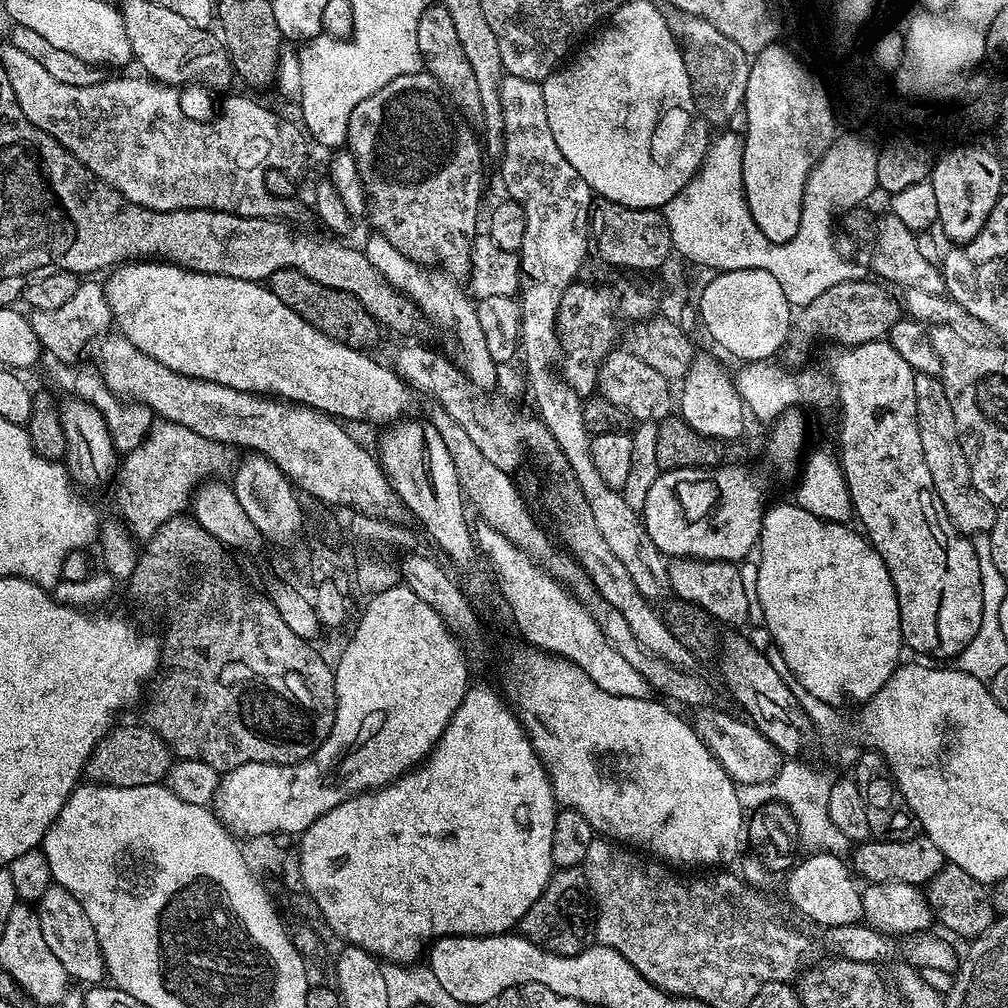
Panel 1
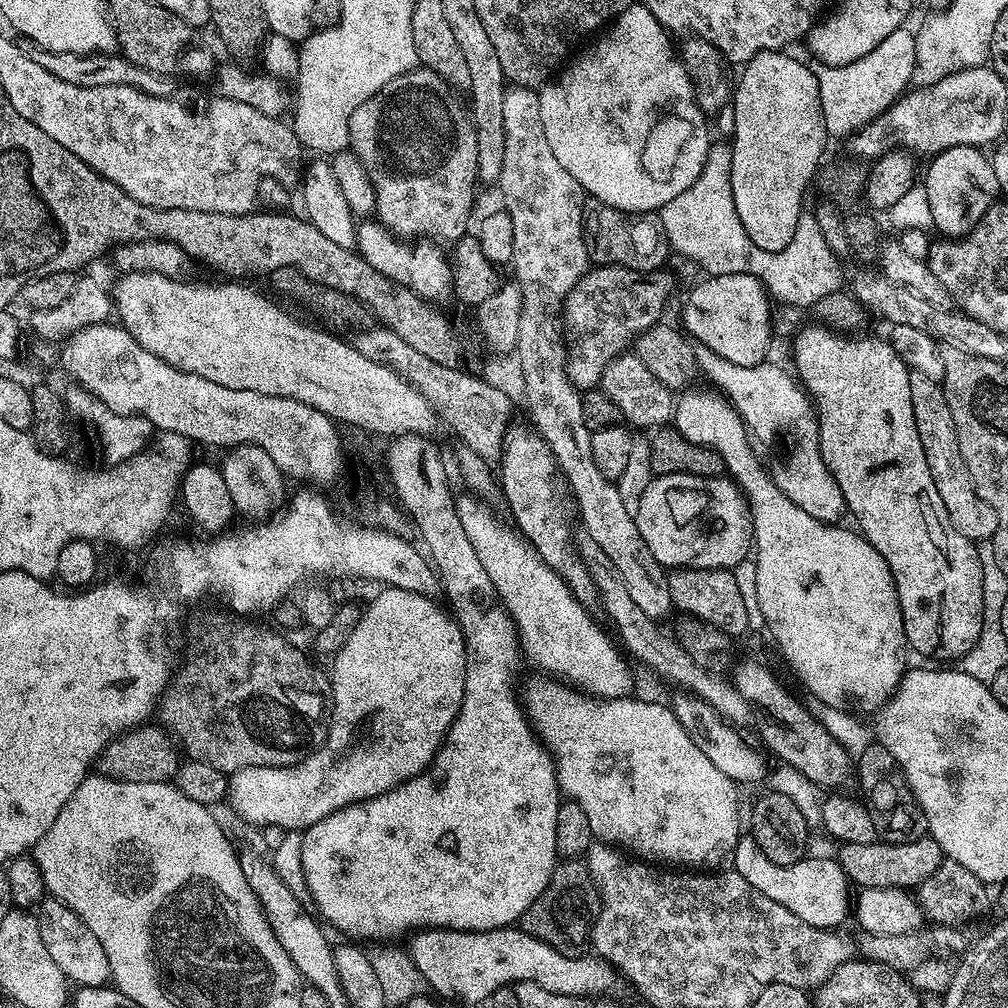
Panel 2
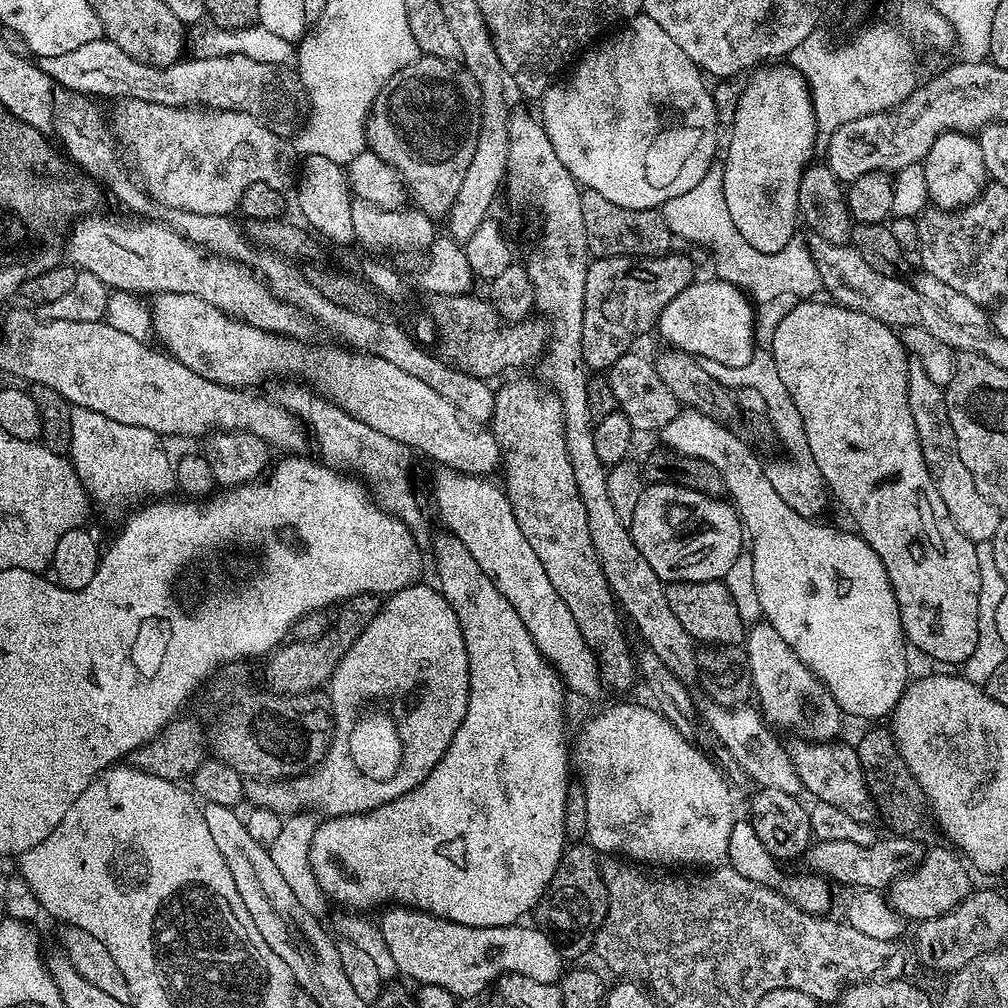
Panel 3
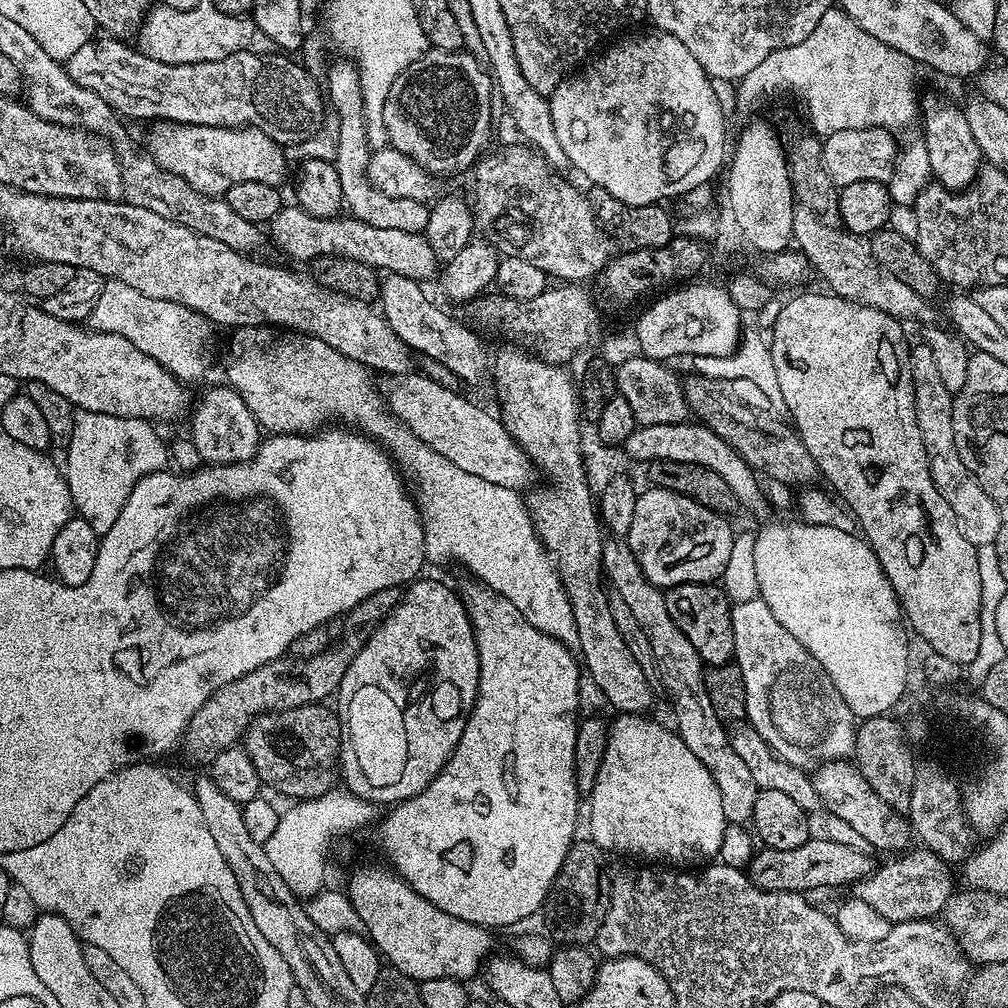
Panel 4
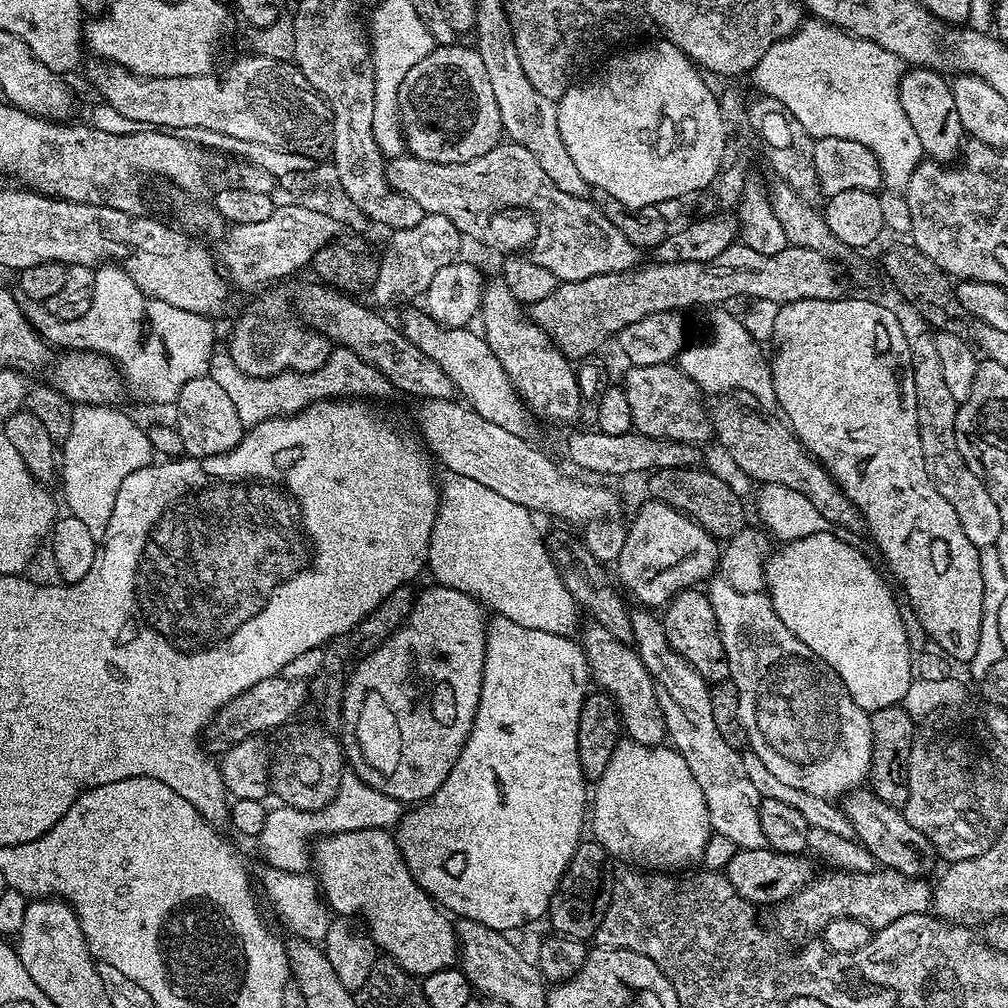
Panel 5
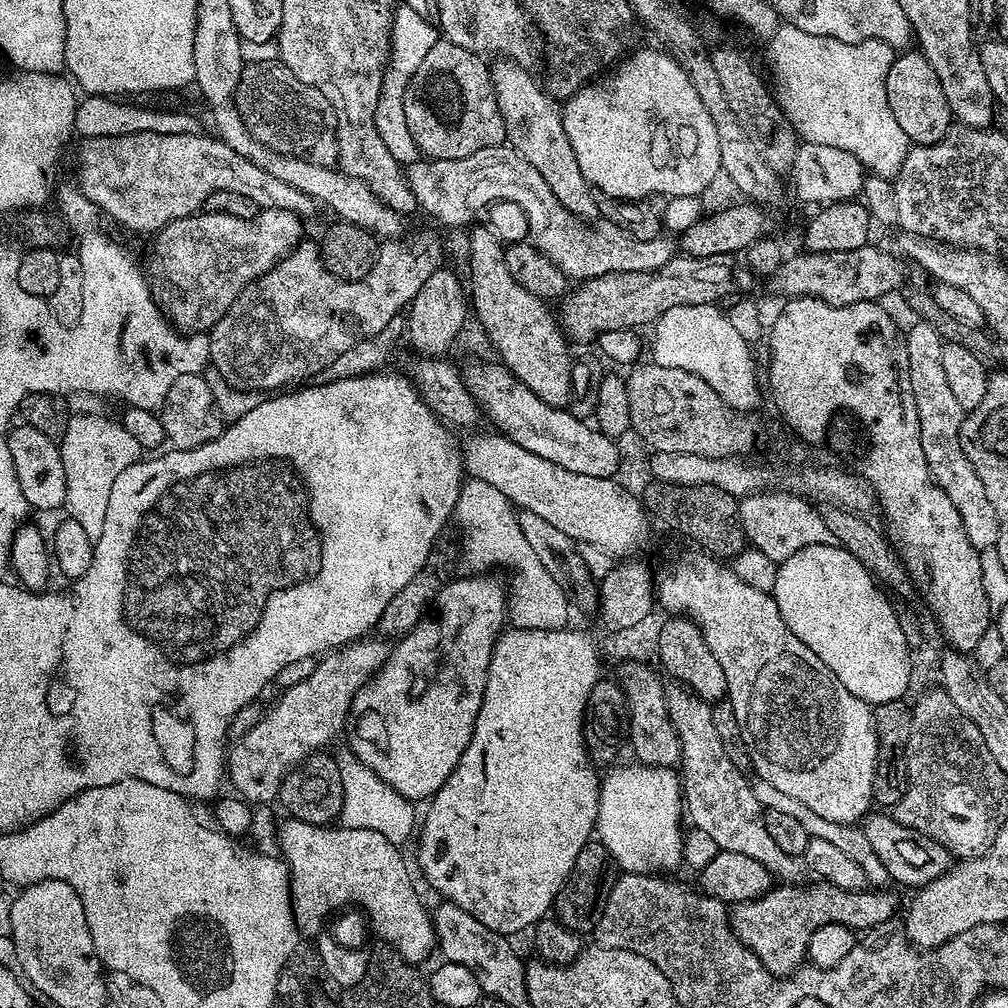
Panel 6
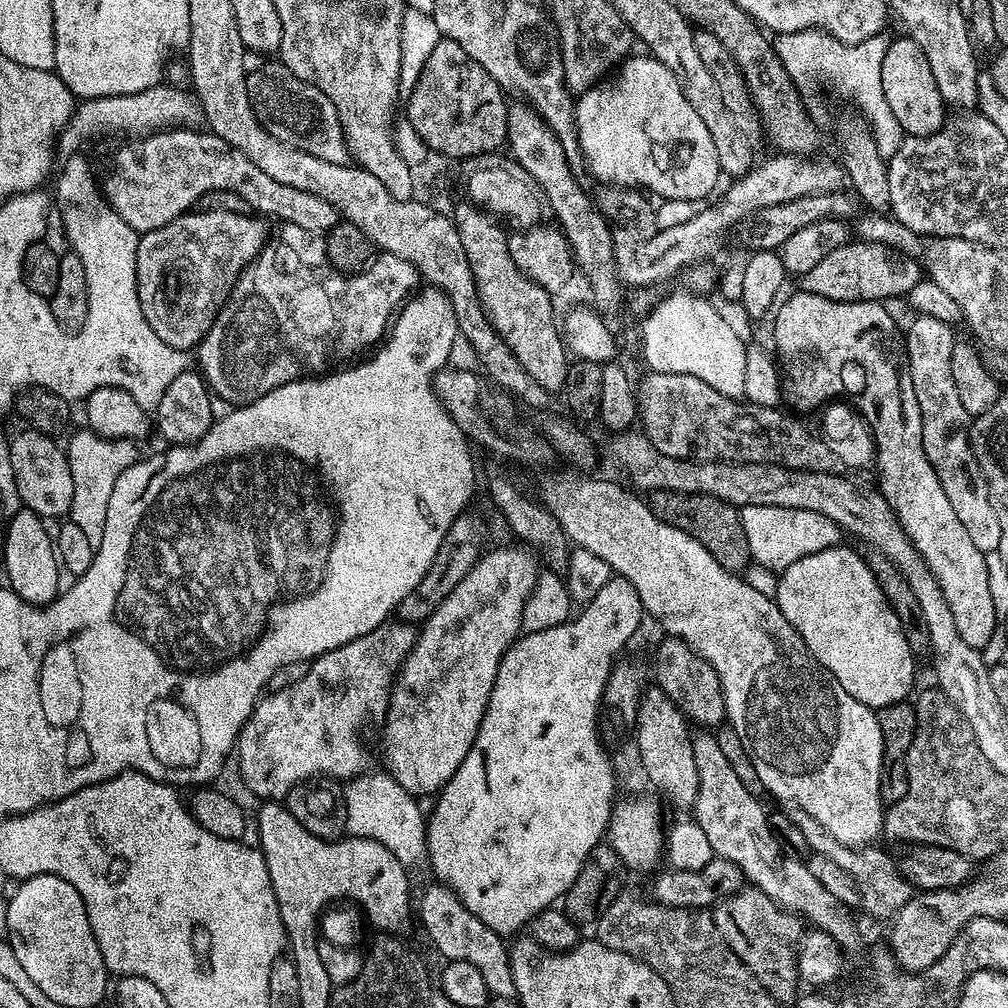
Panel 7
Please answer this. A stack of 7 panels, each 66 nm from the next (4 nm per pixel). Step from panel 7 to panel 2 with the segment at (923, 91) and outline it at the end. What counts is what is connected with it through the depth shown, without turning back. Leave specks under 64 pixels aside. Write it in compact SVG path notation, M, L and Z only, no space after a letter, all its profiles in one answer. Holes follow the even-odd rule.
M954 146L927 161L928 173L922 179L922 185L929 198L934 228L940 231L937 233L948 238L967 236L1001 195L992 161L984 154L979 148Z

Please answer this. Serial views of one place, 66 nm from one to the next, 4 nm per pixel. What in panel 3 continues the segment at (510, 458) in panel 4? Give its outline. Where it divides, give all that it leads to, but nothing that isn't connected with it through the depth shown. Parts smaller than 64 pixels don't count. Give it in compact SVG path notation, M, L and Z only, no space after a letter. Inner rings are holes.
M162 292L151 297L152 304L150 303L150 328L156 336L161 340L163 351L168 355L173 356L178 362L182 362L182 366L186 366L186 370L194 370L194 374L198 374L202 378L206 378L210 382L215 384L224 384L228 388L238 388L241 390L247 389L248 384L256 384L262 379L268 372L304 372L307 371L318 383L324 384L331 396L331 399L335 400L341 408L346 408L352 415L358 417L362 422L366 422L368 426L374 430L381 431L382 434L390 434L390 438L394 438L398 442L402 442L406 447L411 448L413 453L419 454L420 452L424 456L429 456L432 460L437 460L437 465L445 468L452 468L456 472L463 472L466 476L483 476L487 477L488 472L497 471L498 465L501 463L502 457L500 455L500 447L494 437L492 437L491 431L484 426L472 426L466 423L463 416L460 415L458 409L453 404L446 402L446 398L439 396L435 390L430 390L430 386L426 386L426 382L422 382L419 378L414 378L411 374L406 374L406 370L401 370L400 367L394 366L390 362L386 362L386 358L378 358L377 356L369 356L359 350L345 350L343 347L334 346L338 348L312 348L308 349L307 343L293 339L291 336L280 336L274 332L267 332L262 328L255 328L250 326L246 322L236 320L232 316L228 316L222 310L218 310L214 306L210 306L210 302L202 302L200 298L194 298L193 295L184 294L170 294L169 292Z

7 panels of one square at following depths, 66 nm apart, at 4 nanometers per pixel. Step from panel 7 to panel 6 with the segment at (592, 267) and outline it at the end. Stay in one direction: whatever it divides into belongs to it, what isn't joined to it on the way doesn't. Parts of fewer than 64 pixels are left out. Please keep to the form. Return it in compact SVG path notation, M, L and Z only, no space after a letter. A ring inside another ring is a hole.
M493 59L490 71L507 143L542 174L554 197L562 202L562 206L566 206L566 210L570 210L585 222L595 221L600 216L597 197L582 170L578 170L578 158L574 158L570 138L566 138L561 109L554 103L553 97L541 85L540 89L528 77L531 75L512 60Z

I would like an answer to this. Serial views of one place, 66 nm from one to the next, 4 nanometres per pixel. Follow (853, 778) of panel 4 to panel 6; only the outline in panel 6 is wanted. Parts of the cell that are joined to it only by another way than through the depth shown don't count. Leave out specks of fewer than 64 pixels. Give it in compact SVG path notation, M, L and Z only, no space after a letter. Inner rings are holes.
M876 810L864 817L862 827L866 834L866 842L878 854L878 862L886 866L889 881L897 880L900 884L905 884L911 890L925 888L936 878L942 878L954 863L952 853L948 852L934 838L926 838L926 834L918 834L910 826L902 826L902 822L896 820L895 815L886 813L884 810Z

